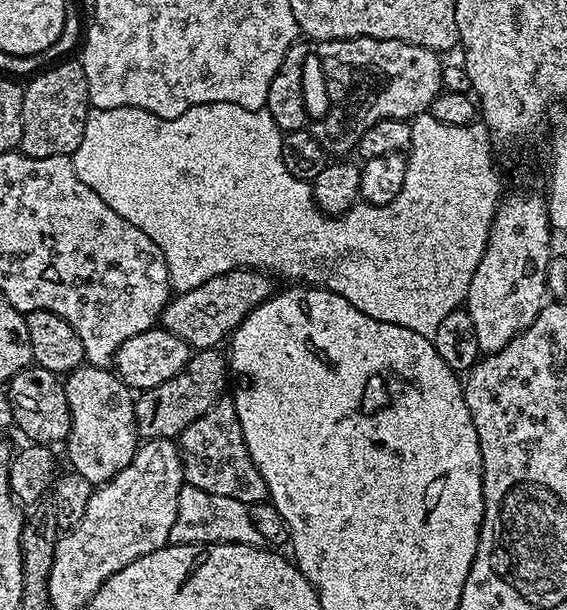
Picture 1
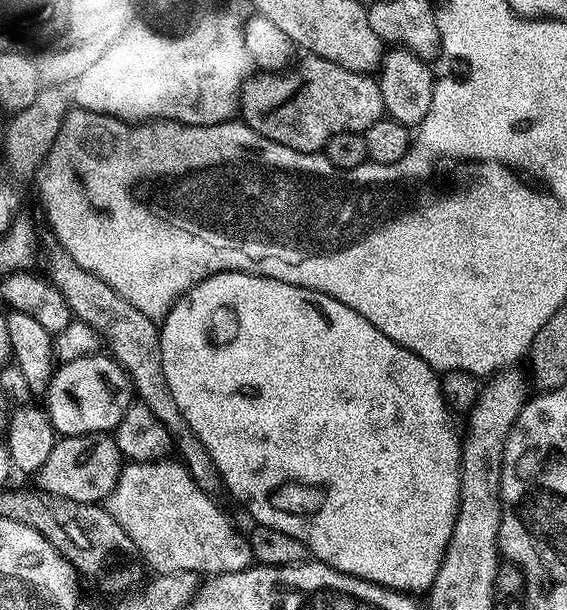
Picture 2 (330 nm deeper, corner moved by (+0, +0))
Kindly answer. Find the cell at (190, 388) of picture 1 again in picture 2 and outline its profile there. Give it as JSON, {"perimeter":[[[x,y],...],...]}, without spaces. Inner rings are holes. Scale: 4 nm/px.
{"perimeter":[[[85,434],[83,436],[66,436],[57,439],[54,450],[50,450],[46,462],[42,462],[34,480],[38,488],[51,495],[60,495],[71,501],[100,504],[107,501],[108,495],[120,477],[120,469],[126,461],[116,445],[115,435]]]}

